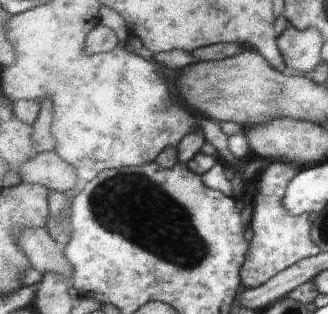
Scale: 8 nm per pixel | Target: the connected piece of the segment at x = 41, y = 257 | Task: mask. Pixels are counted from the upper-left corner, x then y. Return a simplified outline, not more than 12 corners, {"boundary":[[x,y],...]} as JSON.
{"boundary":[[47,228],[23,231],[19,243],[33,267],[75,277],[66,246]]}

